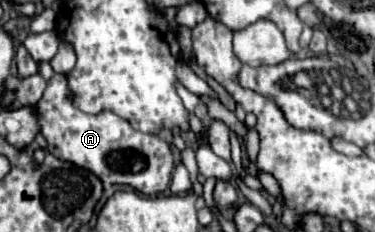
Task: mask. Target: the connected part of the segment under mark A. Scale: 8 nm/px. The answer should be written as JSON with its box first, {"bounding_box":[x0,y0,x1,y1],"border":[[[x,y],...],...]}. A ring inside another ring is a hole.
{"bounding_box":[37,74,175,194],"border":[[[55,74],[49,80],[43,98],[37,102],[37,110],[41,110],[41,134],[49,142],[49,152],[55,158],[91,170],[103,182],[133,186],[141,194],[157,194],[169,188],[175,164],[169,144],[155,134],[135,130],[125,118],[109,110],[99,114],[77,110],[69,100],[65,74]]]}

